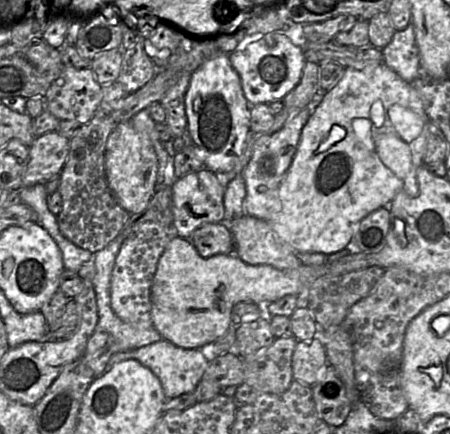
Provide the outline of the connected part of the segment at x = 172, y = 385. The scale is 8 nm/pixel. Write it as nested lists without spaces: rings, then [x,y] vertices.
[[[161,339],[160,341],[138,349],[121,351],[113,354],[106,367],[113,367],[114,364],[128,359],[139,361],[159,378],[164,395],[167,399],[176,398],[182,394],[194,392],[209,365],[209,362],[207,362],[199,349],[184,349],[177,347],[165,339]]]

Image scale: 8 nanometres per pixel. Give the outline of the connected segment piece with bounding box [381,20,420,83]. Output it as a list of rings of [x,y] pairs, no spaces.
[[[412,20],[405,29],[395,31],[390,43],[381,49],[383,63],[404,81],[412,83],[420,67],[419,50]]]

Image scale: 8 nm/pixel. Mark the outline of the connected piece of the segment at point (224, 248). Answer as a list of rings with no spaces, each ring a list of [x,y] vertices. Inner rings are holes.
[[[205,223],[192,232],[189,240],[203,258],[234,254],[234,240],[228,223]]]

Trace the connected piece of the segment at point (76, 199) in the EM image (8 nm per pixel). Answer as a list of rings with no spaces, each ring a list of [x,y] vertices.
[[[98,110],[90,121],[84,123],[69,139],[69,153],[59,174],[58,191],[62,198],[62,209],[57,215],[59,230],[63,236],[76,246],[96,253],[105,248],[122,231],[131,214],[122,208],[111,193],[105,171],[105,149],[108,136],[117,123],[110,116],[111,112]]]

